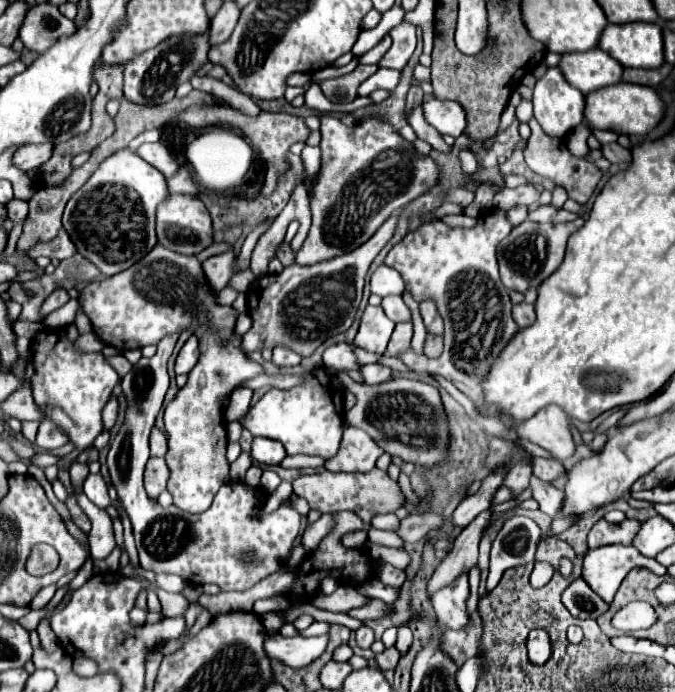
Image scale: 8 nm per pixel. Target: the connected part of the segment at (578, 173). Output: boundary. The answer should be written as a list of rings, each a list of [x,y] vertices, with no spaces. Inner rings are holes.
[[[535,117],[529,119],[527,125],[531,127],[531,137],[527,139],[527,145],[525,145],[525,149],[523,149],[523,155],[525,155],[525,161],[527,161],[529,169],[535,171],[537,175],[543,175],[543,177],[551,179],[555,185],[565,187],[569,199],[585,205],[585,203],[591,199],[597,183],[601,181],[601,171],[599,171],[599,175],[595,175],[597,169],[595,169],[589,161],[575,159],[575,157],[569,153],[569,149],[567,149],[567,145],[565,145],[565,139],[549,137],[549,135],[541,129],[541,125],[537,123]]]

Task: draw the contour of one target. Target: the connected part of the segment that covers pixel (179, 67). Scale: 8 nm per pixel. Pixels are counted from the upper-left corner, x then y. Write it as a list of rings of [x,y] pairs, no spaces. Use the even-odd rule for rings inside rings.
[[[209,31],[197,33],[197,35],[173,35],[155,45],[153,49],[147,49],[139,55],[135,55],[131,61],[127,61],[125,67],[125,97],[141,103],[141,105],[159,105],[167,103],[175,97],[175,89],[189,81],[191,75],[201,69],[207,63],[209,53]]]

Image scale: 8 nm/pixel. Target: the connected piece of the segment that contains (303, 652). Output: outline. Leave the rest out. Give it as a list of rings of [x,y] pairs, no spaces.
[[[277,633],[267,637],[267,655],[283,661],[285,665],[299,669],[321,657],[327,643],[329,643],[329,635],[319,635],[319,637],[297,635],[287,639]]]

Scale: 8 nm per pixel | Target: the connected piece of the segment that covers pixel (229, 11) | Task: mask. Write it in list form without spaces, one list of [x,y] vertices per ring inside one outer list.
[[[235,1],[221,5],[217,15],[211,19],[211,45],[227,39],[239,21],[239,7]]]

